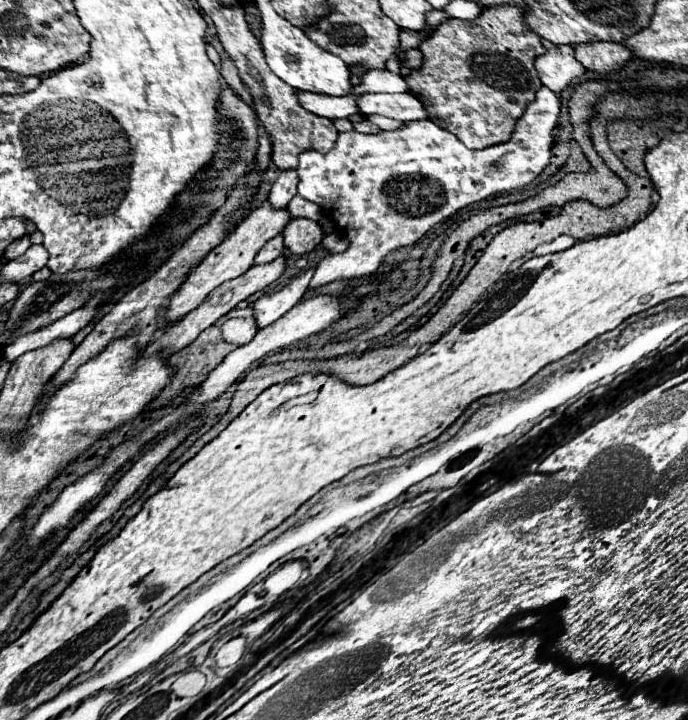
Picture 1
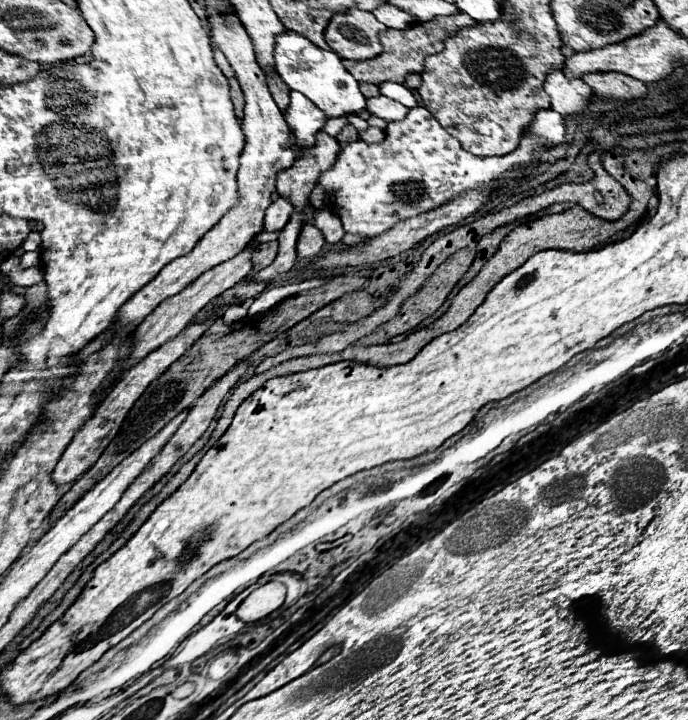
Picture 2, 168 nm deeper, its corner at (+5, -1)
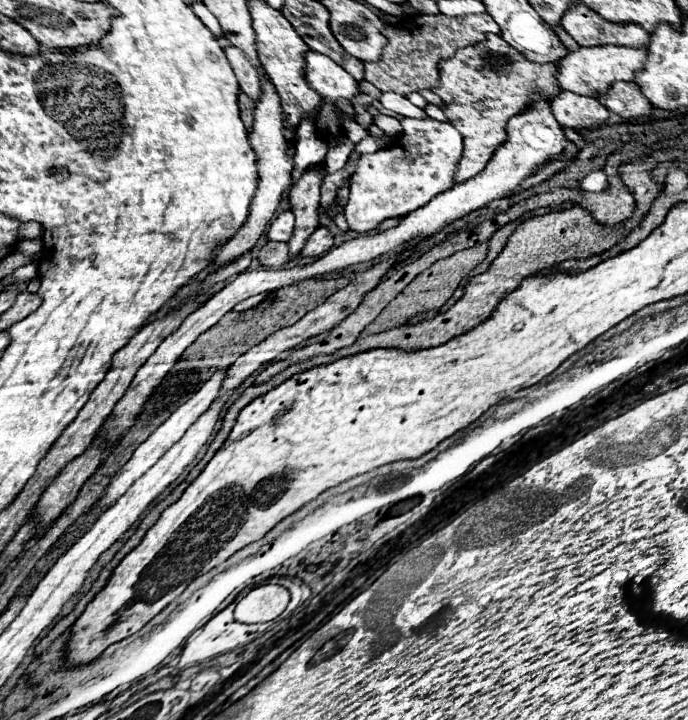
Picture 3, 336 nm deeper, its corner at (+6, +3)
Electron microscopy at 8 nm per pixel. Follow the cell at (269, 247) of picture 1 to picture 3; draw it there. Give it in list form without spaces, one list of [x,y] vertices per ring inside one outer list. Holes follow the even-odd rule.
[[[267,242],[261,250],[259,250],[259,262],[265,268],[281,268],[283,264],[289,262],[289,250],[285,242]]]

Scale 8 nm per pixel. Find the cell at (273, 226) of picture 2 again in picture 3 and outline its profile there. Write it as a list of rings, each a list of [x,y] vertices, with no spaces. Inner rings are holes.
[[[281,212],[267,230],[267,238],[269,240],[279,240],[279,242],[287,242],[289,236],[293,232],[293,212]]]

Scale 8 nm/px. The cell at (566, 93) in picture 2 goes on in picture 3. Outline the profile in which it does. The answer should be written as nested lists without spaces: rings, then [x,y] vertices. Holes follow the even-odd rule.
[[[561,90],[551,100],[551,112],[561,126],[569,128],[595,128],[609,118],[609,110],[597,98],[579,96],[569,90]]]

